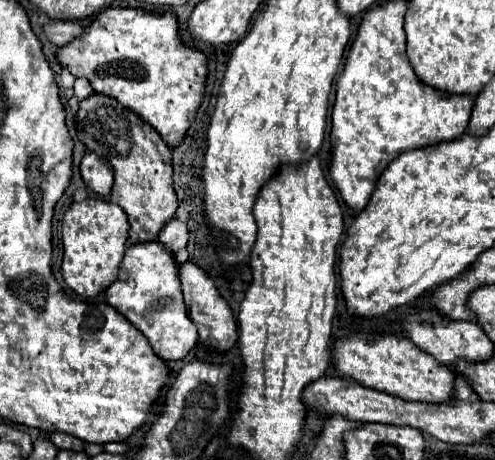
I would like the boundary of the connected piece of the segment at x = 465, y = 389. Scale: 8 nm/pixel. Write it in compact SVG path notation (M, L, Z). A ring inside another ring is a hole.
M457 376L457 380L455 380L455 396L457 396L459 400L467 400L467 402L479 400L479 396L475 394L475 390L465 382L463 376Z

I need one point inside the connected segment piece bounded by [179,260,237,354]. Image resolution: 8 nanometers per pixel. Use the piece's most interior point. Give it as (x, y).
(215, 323)

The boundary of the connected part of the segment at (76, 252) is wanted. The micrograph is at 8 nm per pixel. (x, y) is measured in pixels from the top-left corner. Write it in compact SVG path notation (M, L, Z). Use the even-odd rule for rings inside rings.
M87 198L83 202L71 204L63 216L63 262L61 276L65 284L83 298L95 298L111 282L115 282L121 258L127 250L129 222L123 210L103 198Z

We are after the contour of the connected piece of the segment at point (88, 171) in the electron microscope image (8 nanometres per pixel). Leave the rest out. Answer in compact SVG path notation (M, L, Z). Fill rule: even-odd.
M85 154L79 165L81 176L95 194L108 197L113 183L113 170L108 162L97 154Z

